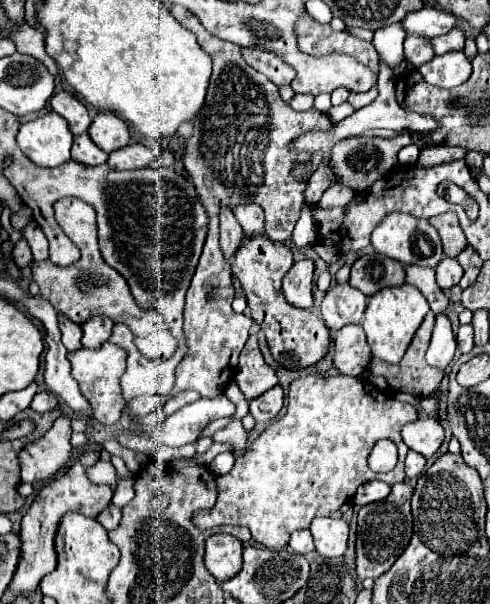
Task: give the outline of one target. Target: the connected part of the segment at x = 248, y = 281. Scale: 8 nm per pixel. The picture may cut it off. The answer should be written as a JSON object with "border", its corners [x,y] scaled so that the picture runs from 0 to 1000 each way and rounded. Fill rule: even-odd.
{"border":[[[543,387],[502,391],[482,421],[469,427],[473,454],[494,470],[506,507],[514,513],[514,530],[531,536],[535,550],[543,553],[559,596],[588,613],[612,613],[641,606],[661,593],[673,573],[673,546],[641,513],[600,510],[584,500],[576,487],[576,460],[596,444],[596,437],[596,414],[576,401],[559,404]]]}

